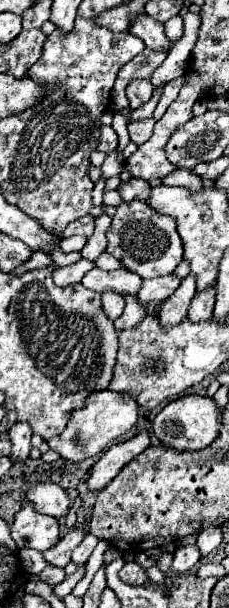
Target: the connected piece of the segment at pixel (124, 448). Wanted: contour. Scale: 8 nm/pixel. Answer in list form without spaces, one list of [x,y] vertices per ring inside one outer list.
[[[140,432],[126,442],[110,446],[90,470],[90,478],[88,478],[90,490],[102,490],[132,458],[136,458],[148,446],[150,446],[148,432]]]

